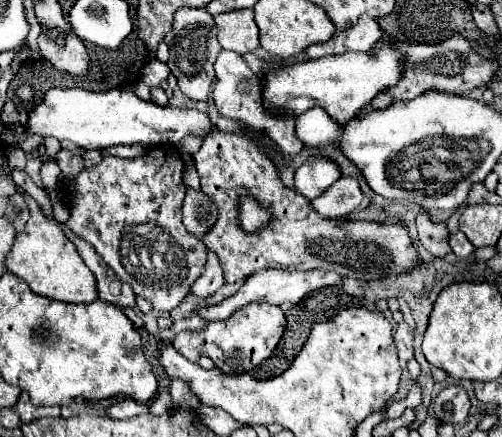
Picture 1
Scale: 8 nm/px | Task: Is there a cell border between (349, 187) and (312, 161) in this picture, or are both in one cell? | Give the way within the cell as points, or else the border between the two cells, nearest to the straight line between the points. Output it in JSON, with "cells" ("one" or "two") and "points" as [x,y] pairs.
{"cells":"two","points":[[310,201],[317,198],[317,196],[321,196],[331,184],[337,182],[342,176]]}

